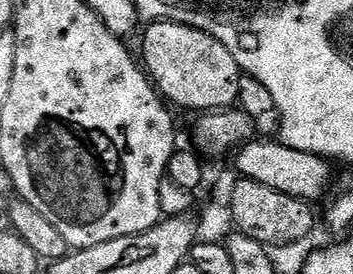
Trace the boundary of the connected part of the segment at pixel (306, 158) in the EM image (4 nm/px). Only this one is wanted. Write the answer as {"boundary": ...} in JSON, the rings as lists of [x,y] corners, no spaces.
{"boundary":[[[254,138],[235,153],[237,159],[236,171],[244,179],[263,182],[263,186],[271,186],[271,190],[279,190],[281,194],[291,194],[306,202],[321,200],[329,183],[333,180],[330,161],[323,156],[316,156],[303,150],[295,150],[273,138]]]}

